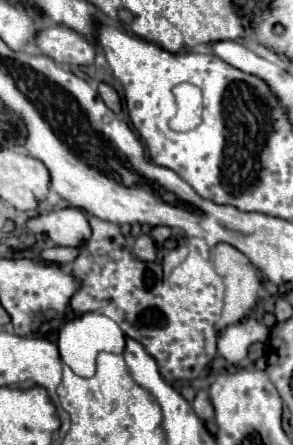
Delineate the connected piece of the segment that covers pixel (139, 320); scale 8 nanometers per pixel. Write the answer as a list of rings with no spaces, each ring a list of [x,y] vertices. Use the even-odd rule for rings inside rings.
[[[90,216],[90,226],[92,226],[92,236],[80,248],[80,256],[72,264],[72,274],[76,274],[76,278],[82,280],[82,286],[72,296],[70,308],[76,314],[98,312],[112,318],[128,338],[138,340],[148,350],[148,354],[158,362],[160,374],[164,372],[162,376],[166,382],[198,378],[202,370],[216,358],[218,332],[214,324],[220,318],[220,312],[224,306],[224,284],[220,274],[216,272],[216,246],[208,246],[208,242],[202,238],[182,239],[179,244],[184,242],[188,246],[186,260],[178,264],[168,276],[164,274],[164,264],[162,264],[163,277],[160,282],[150,284],[150,280],[160,278],[162,274],[158,268],[146,268],[146,262],[134,256],[130,248],[130,240],[126,232],[122,230],[122,226],[114,222],[96,220],[94,216]]]

